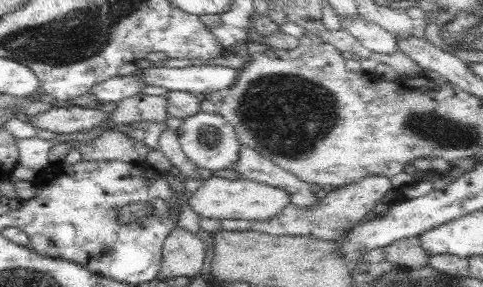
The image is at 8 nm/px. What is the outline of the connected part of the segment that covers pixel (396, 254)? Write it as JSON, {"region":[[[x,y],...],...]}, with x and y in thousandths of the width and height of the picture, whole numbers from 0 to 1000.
{"region":[[[867,829],[828,833],[793,861],[797,906],[810,923],[828,930],[876,930],[890,895],[872,864]]]}

